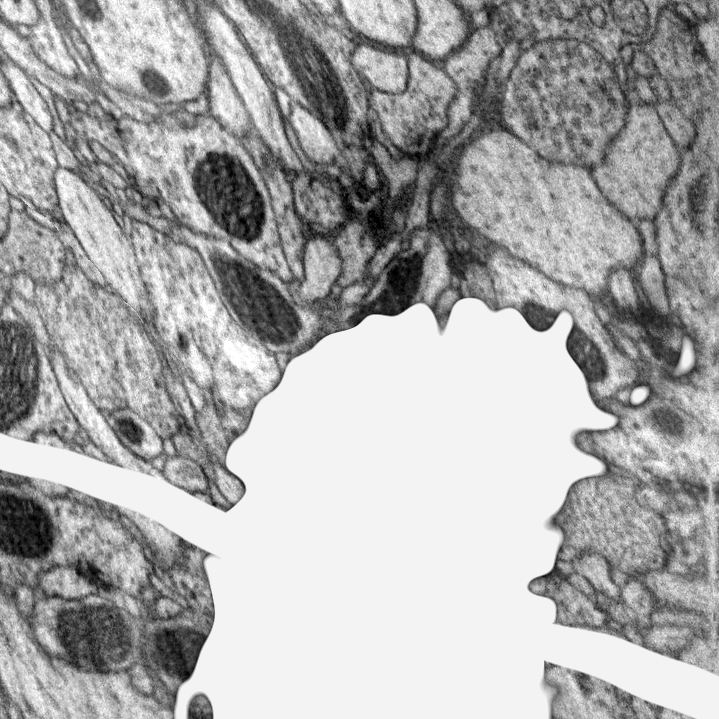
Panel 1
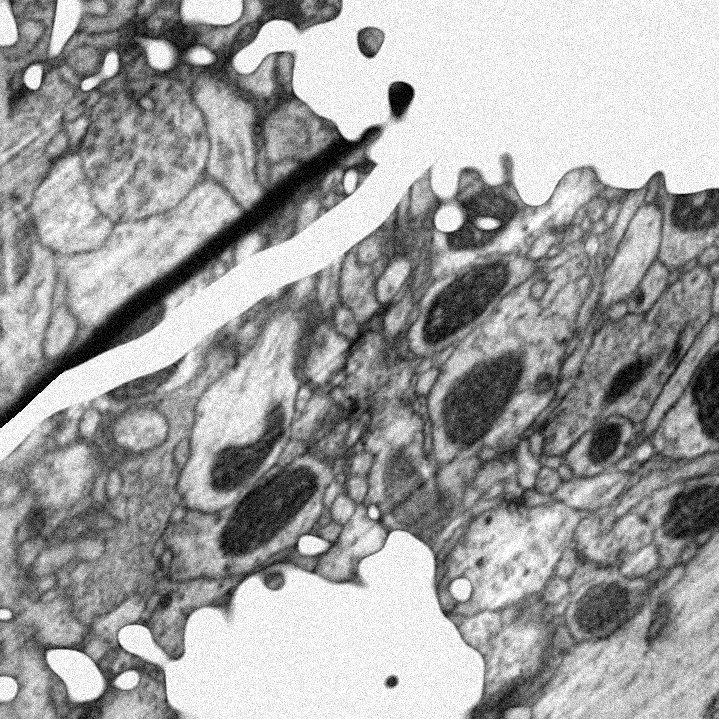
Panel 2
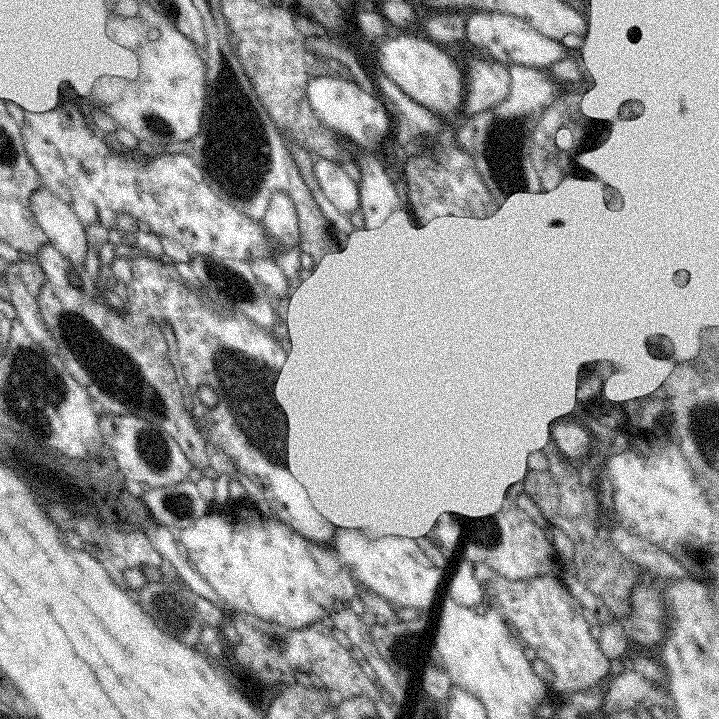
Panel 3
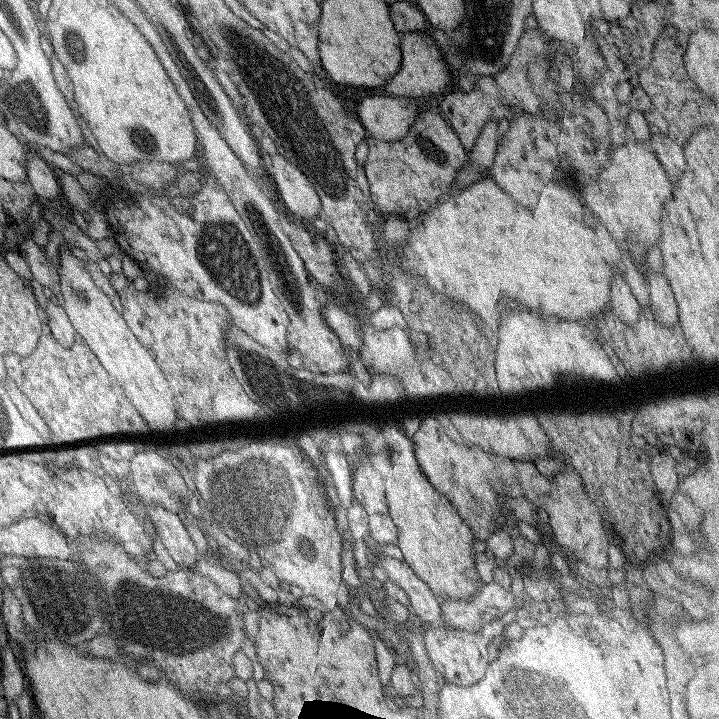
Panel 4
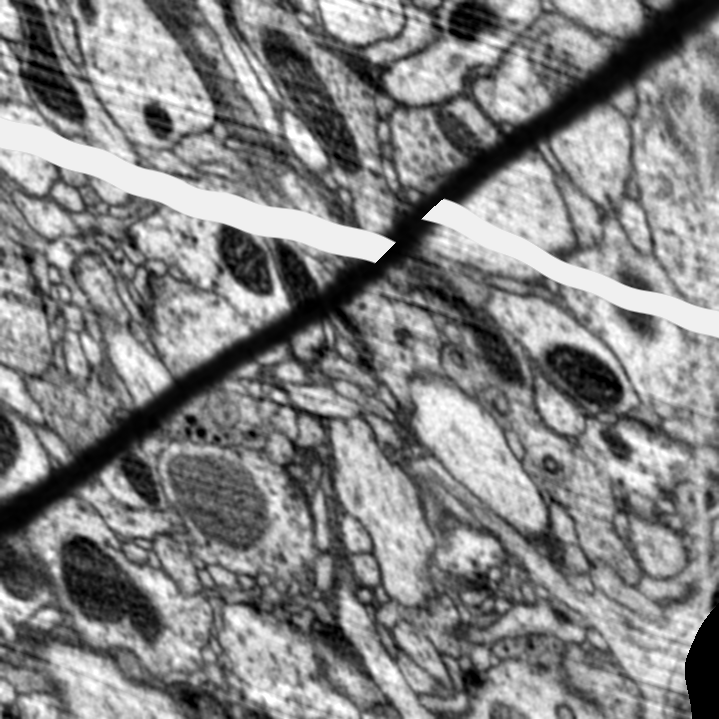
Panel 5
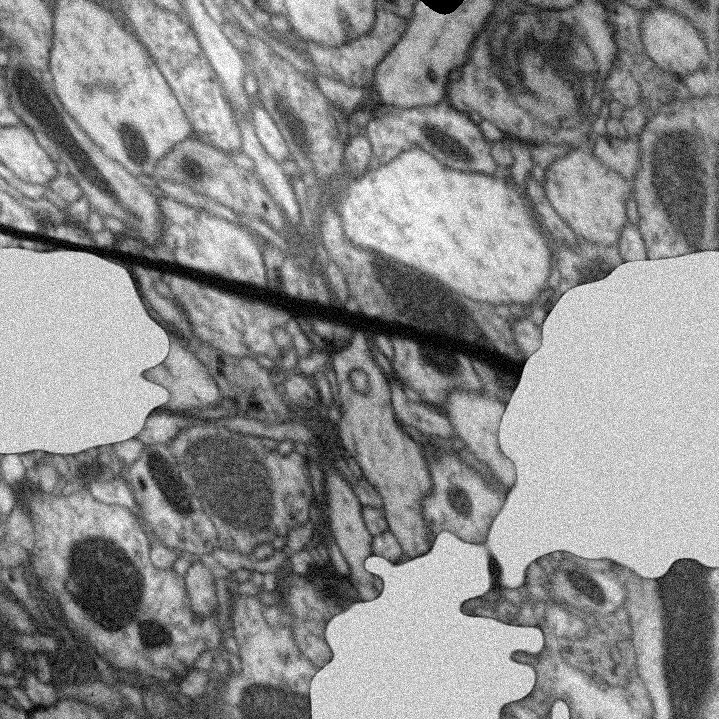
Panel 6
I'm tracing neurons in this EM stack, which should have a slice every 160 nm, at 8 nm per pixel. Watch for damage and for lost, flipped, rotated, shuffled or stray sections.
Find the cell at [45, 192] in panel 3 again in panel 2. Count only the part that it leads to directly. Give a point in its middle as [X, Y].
[639, 246]

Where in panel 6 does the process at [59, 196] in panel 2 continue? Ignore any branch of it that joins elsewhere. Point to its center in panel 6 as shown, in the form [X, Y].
[593, 202]

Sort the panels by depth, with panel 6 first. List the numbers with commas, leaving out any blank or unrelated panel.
6, 5, 4, 1, 2, 3

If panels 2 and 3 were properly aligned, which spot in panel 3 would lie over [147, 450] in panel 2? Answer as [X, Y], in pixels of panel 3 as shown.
[570, 452]

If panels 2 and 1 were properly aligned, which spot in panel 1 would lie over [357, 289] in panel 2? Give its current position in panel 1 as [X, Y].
[354, 264]

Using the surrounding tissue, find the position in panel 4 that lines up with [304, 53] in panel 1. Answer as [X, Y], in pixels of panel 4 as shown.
[300, 119]

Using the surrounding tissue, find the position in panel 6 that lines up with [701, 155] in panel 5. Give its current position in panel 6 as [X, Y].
[708, 208]

